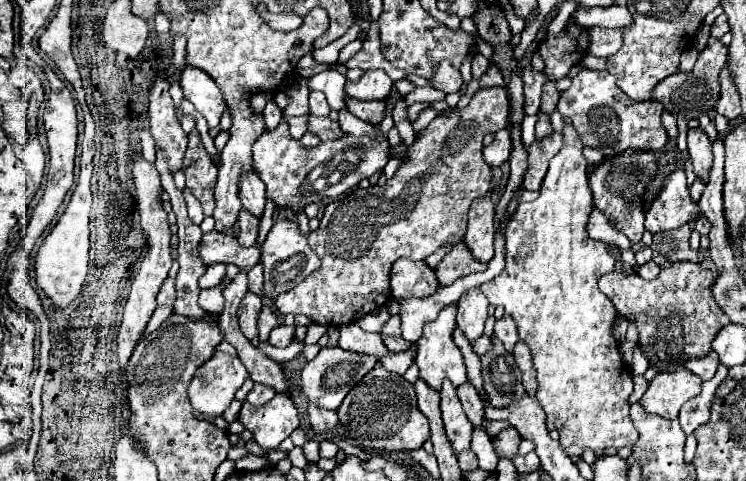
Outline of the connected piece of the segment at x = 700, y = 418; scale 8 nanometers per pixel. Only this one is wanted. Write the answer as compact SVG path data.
M719 366L715 378L703 382L701 394L687 400L687 404L683 404L683 408L679 412L679 422L681 422L681 428L683 428L685 434L691 434L697 426L701 426L701 424L705 424L709 420L711 400L715 396L715 390L717 390L719 382L723 382L727 378L727 372L729 372L727 366Z

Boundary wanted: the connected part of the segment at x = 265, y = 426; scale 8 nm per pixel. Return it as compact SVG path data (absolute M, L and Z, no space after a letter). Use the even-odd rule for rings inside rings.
M275 394L263 406L243 402L239 420L253 432L255 442L269 452L299 426L299 412L287 394Z

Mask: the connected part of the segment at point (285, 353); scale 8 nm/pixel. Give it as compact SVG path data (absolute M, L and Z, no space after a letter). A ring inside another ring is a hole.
M268 341L260 342L258 345L258 348L265 356L277 361L278 363L287 362L293 358L297 358L303 352L304 347L305 344L299 341L292 342L285 349L276 348Z

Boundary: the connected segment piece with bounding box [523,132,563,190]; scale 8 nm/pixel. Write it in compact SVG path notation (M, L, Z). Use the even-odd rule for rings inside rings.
M555 132L551 136L539 140L535 146L527 148L527 160L529 160L527 164L529 166L527 166L527 172L525 172L525 178L523 178L525 190L539 190L541 188L549 160L559 152L561 144L563 144L563 136Z

